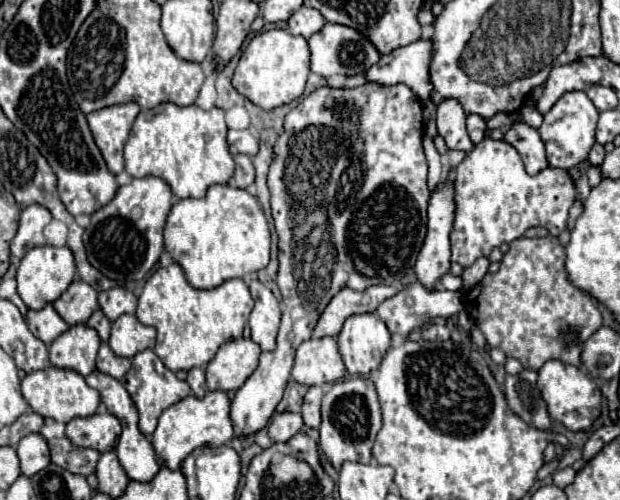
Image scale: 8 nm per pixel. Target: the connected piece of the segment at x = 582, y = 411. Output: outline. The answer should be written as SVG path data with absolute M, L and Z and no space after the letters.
M548 360L538 370L538 388L542 392L542 398L548 404L550 418L554 422L564 424L568 430L588 430L592 422L600 416L602 392L598 384L582 368L564 364L560 360Z

